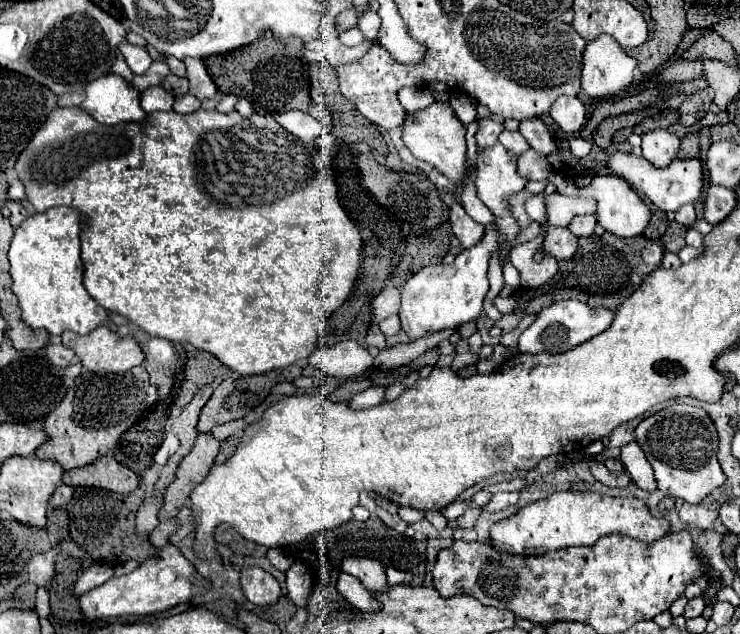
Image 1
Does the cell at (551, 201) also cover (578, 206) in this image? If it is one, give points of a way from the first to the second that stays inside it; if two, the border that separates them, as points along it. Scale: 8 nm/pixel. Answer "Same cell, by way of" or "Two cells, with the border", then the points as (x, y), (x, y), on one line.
Same cell, by way of (564, 202)

